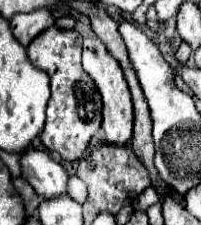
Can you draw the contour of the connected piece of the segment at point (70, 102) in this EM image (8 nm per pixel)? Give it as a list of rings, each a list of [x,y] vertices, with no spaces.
[[[56,25],[46,29],[42,35],[34,37],[34,41],[28,45],[30,61],[42,71],[46,71],[52,79],[52,97],[48,101],[44,133],[40,137],[46,149],[60,153],[60,157],[66,161],[82,159],[92,135],[100,129],[102,123],[100,93],[94,81],[84,73],[80,65],[80,53],[82,35],[76,29],[60,29]]]

